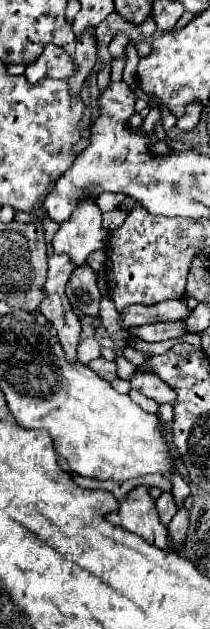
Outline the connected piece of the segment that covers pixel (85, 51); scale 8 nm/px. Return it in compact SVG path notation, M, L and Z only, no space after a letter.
M81 34L81 38L77 40L77 48L75 48L75 74L71 78L67 78L67 84L71 86L71 94L81 94L83 82L87 78L87 74L93 70L97 62L97 44L95 38L91 34Z

